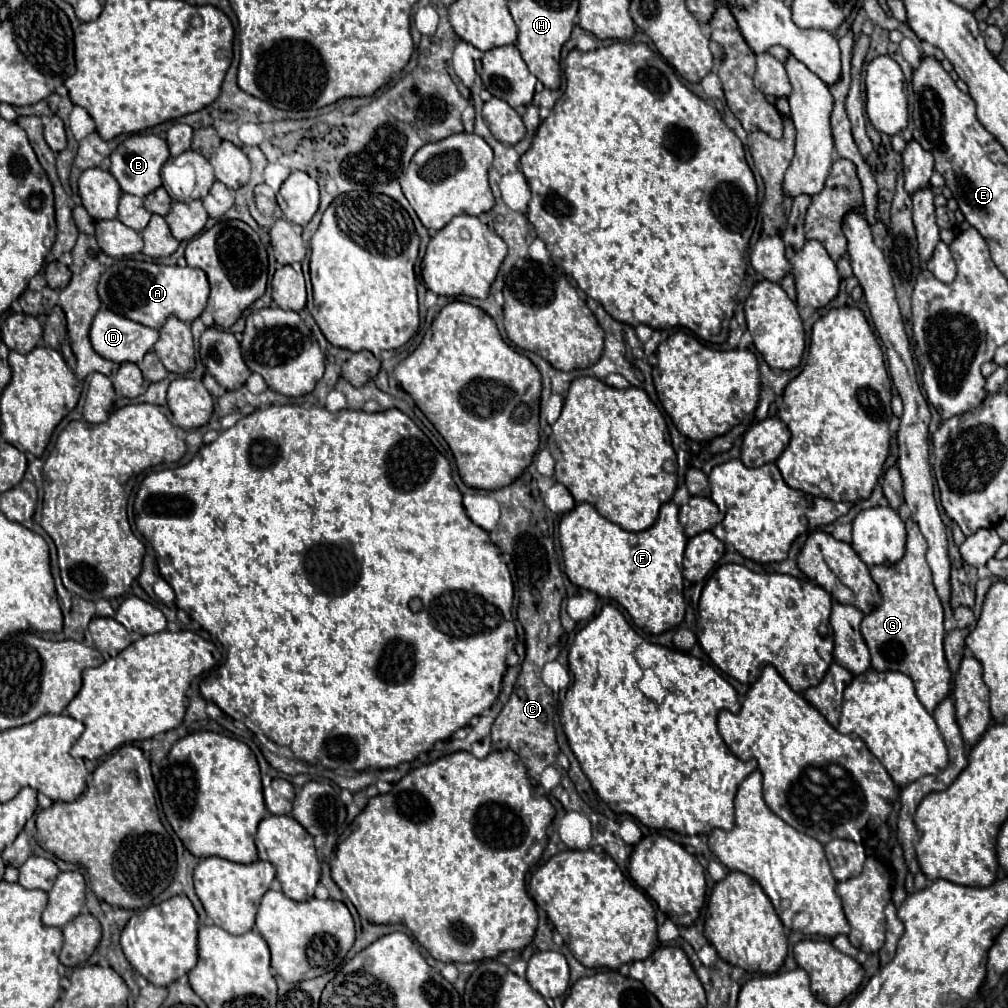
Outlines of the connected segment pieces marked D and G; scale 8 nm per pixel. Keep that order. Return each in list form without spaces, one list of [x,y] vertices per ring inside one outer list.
[[[100,310],[90,326],[92,348],[112,362],[140,362],[154,348],[158,330],[126,320],[110,310]]]
[[[906,520],[906,530],[908,530],[908,540],[906,540],[906,552],[902,556],[900,562],[890,564],[890,566],[872,566],[872,578],[880,588],[882,594],[882,604],[870,612],[864,620],[862,620],[862,636],[870,648],[870,656],[872,656],[872,666],[880,672],[888,672],[888,670],[898,670],[908,674],[914,684],[916,684],[916,694],[920,698],[920,702],[924,704],[924,708],[928,712],[932,712],[936,708],[938,702],[942,702],[948,692],[950,692],[950,670],[944,658],[944,612],[942,612],[942,604],[940,598],[936,594],[936,588],[932,584],[932,572],[926,564],[926,540],[922,536],[922,532],[918,530],[918,526],[914,524],[914,520]]]

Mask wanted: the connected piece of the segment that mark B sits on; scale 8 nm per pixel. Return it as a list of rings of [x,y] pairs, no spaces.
[[[132,134],[110,154],[110,160],[112,160],[110,172],[126,194],[144,198],[146,194],[150,194],[152,190],[156,190],[162,184],[160,168],[168,158],[170,158],[170,152],[168,152],[166,140],[162,140],[156,134]]]

